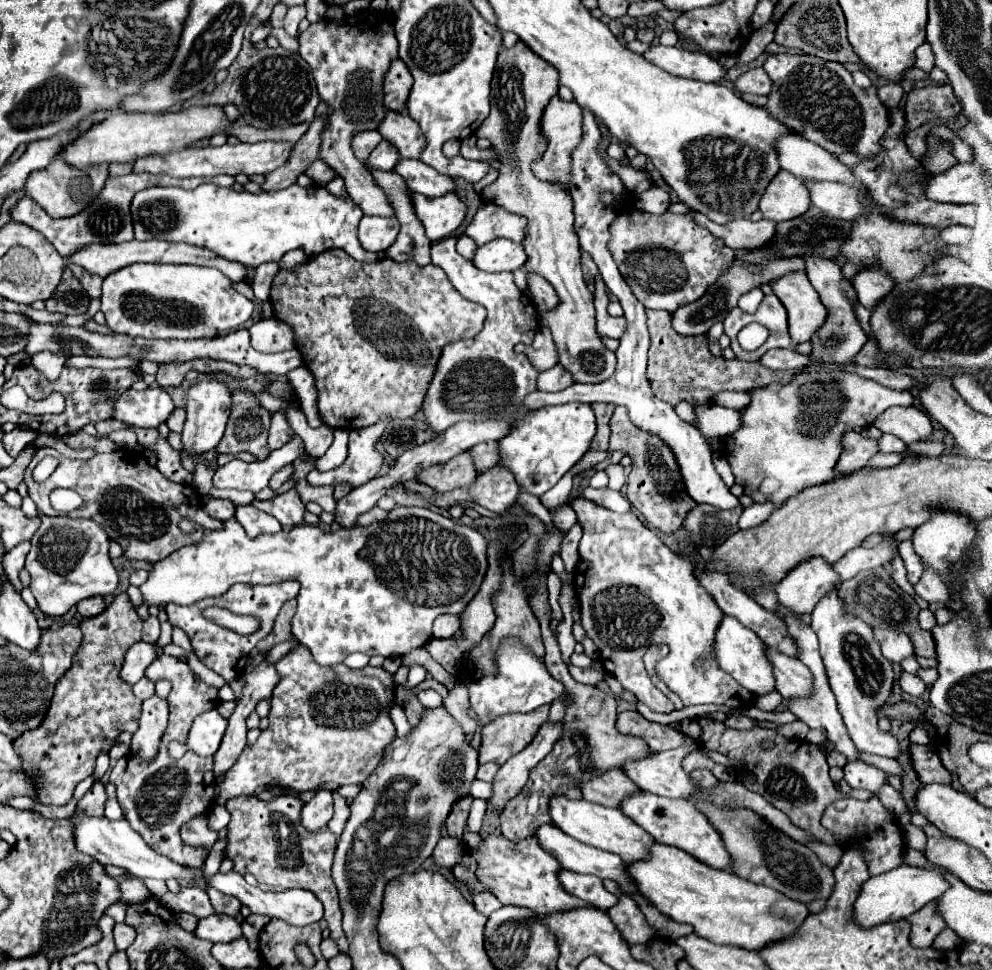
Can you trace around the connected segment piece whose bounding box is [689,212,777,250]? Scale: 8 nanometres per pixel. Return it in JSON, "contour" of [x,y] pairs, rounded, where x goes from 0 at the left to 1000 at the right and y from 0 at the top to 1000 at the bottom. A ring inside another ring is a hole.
{"contour":[[[699,219],[695,223],[699,223],[705,233],[709,233],[715,239],[719,239],[721,243],[729,245],[731,252],[739,258],[773,256],[777,252],[777,247],[781,245],[781,239],[783,239],[783,229],[771,227],[771,225],[765,229],[757,229],[751,225],[751,227],[741,227],[735,231],[721,231],[705,219]]]}

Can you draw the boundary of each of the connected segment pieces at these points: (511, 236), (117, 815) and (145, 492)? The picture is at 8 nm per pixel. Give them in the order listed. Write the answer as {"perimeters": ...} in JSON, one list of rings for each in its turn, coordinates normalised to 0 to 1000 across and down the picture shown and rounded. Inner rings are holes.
{"perimeters":[[[[489,208],[477,229],[471,233],[471,243],[475,243],[481,254],[491,252],[499,245],[511,245],[519,251],[526,251],[529,245],[530,225],[507,219],[501,210]]],[[[110,823],[110,825],[106,827],[106,841],[108,841],[110,845],[122,845],[122,843],[124,843],[124,837],[122,837],[122,833],[120,833],[120,829],[118,829],[116,823]]],[[[39,462],[25,485],[25,497],[29,501],[29,511],[35,515],[37,524],[45,532],[57,532],[57,528],[49,520],[49,509],[55,503],[72,503],[86,515],[86,522],[76,528],[70,528],[70,532],[92,534],[104,540],[108,544],[110,555],[124,563],[126,573],[130,577],[160,579],[182,563],[201,557],[203,546],[221,546],[225,540],[205,528],[203,509],[197,501],[184,501],[168,495],[156,480],[148,476],[148,472],[144,472],[146,470],[136,464],[118,464],[112,468],[98,468],[92,474],[70,474],[61,470],[55,462]],[[45,470],[57,470],[59,480],[49,495],[35,497],[31,487],[37,476]],[[184,534],[191,534],[197,540],[195,548],[186,551],[180,546],[180,538]]]]}

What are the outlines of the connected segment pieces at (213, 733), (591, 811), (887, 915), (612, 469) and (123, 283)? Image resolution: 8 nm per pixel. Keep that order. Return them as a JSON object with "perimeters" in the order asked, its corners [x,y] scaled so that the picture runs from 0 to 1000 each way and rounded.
{"perimeters":[[[[219,732],[205,734],[205,738],[199,738],[193,748],[189,771],[201,779],[215,779],[223,767],[227,751],[229,742]]],[[[557,821],[553,831],[555,831],[555,843],[559,852],[588,870],[622,880],[630,891],[646,889],[656,882],[656,872],[660,866],[652,858],[648,858],[644,849],[632,843],[624,833],[612,833],[592,825],[572,825],[570,821]]],[[[908,891],[906,895],[880,903],[870,911],[870,918],[862,930],[862,951],[870,957],[874,955],[878,957],[880,953],[888,953],[894,948],[914,946],[916,942],[928,938],[932,932],[949,926],[955,915],[957,909],[953,907],[951,897],[947,893],[930,895],[930,893]]],[[[615,478],[610,486],[614,492],[613,502],[618,505],[626,505],[631,497],[628,480],[625,478]]],[[[132,272],[108,285],[104,289],[102,322],[108,328],[108,336],[118,344],[142,346],[148,351],[170,351],[170,348],[217,348],[225,342],[243,338],[255,326],[255,311],[249,309],[235,297],[235,291],[219,276],[203,274],[176,274],[176,272]]]]}

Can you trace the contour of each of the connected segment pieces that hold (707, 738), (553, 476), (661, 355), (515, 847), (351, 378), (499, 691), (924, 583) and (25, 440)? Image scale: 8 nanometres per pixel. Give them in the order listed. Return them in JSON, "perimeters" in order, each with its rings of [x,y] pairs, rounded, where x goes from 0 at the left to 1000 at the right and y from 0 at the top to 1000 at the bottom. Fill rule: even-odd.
{"perimeters":[[[[705,742],[709,757],[705,761],[705,767],[715,773],[723,773],[737,784],[747,784],[749,786],[749,798],[759,798],[761,806],[751,804],[751,812],[757,816],[767,819],[773,827],[777,827],[783,835],[791,837],[797,847],[805,854],[816,856],[826,868],[838,870],[840,862],[828,852],[828,839],[830,835],[846,825],[848,819],[842,808],[836,802],[836,790],[832,784],[832,775],[824,767],[807,765],[807,763],[793,763],[785,759],[781,753],[773,751],[757,751],[757,753],[739,753],[733,751],[729,744],[719,744],[719,742]],[[769,763],[781,763],[783,769],[777,773],[767,773],[765,767]]],[[[574,414],[570,419],[555,419],[539,425],[523,427],[515,447],[503,454],[505,462],[505,476],[511,480],[521,499],[531,503],[531,507],[545,511],[553,503],[557,503],[596,462],[600,452],[600,427],[596,416],[588,414]]],[[[652,320],[652,336],[656,344],[652,392],[658,406],[676,419],[682,419],[686,412],[699,419],[717,416],[717,412],[729,402],[755,404],[761,400],[769,400],[777,394],[793,396],[799,392],[801,386],[805,386],[805,381],[777,381],[765,373],[749,373],[743,369],[731,371],[729,367],[719,367],[715,363],[711,346],[689,346],[678,340],[676,322]]],[[[493,860],[485,868],[481,878],[469,880],[467,893],[461,893],[457,901],[471,911],[475,922],[493,918],[503,926],[505,932],[533,936],[545,944],[596,934],[590,928],[576,924],[568,915],[568,911],[564,909],[564,897],[566,897],[566,891],[543,872],[541,862],[533,862],[517,870],[505,860]]],[[[342,256],[311,266],[311,270],[297,280],[281,278],[271,309],[277,328],[295,338],[307,377],[318,388],[324,433],[334,441],[346,443],[374,439],[386,431],[398,433],[418,429],[426,419],[447,357],[477,348],[485,342],[489,332],[489,318],[467,309],[449,280],[439,272],[402,272],[394,266],[386,266],[378,272],[362,272]]],[[[507,660],[499,682],[503,689],[501,697],[489,697],[473,705],[475,730],[485,746],[491,746],[491,742],[509,734],[537,734],[543,728],[555,728],[559,722],[566,722],[568,726],[574,724],[570,707],[549,691],[549,685],[541,680],[541,676],[529,670],[525,660]]],[[[932,586],[928,600],[922,604],[922,610],[934,621],[955,621],[957,616],[955,604],[949,600],[949,596],[939,586]]],[[[17,439],[13,445],[9,445],[9,447],[3,449],[3,462],[5,462],[13,472],[17,472],[17,468],[19,468],[27,458],[35,456],[37,449],[39,449],[39,447],[37,447],[35,443],[27,441],[27,439]]]]}

